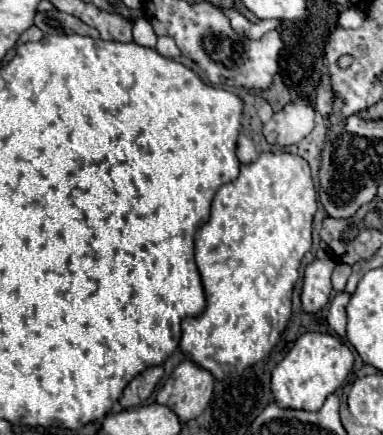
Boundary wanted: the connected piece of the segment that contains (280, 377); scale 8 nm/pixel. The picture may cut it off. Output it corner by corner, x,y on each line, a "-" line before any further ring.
312,331
302,335
290,349
290,353
272,371
272,395
280,407
286,409
306,409
318,411
326,397
334,393
346,381
348,373
354,369
354,355
348,345
330,333

